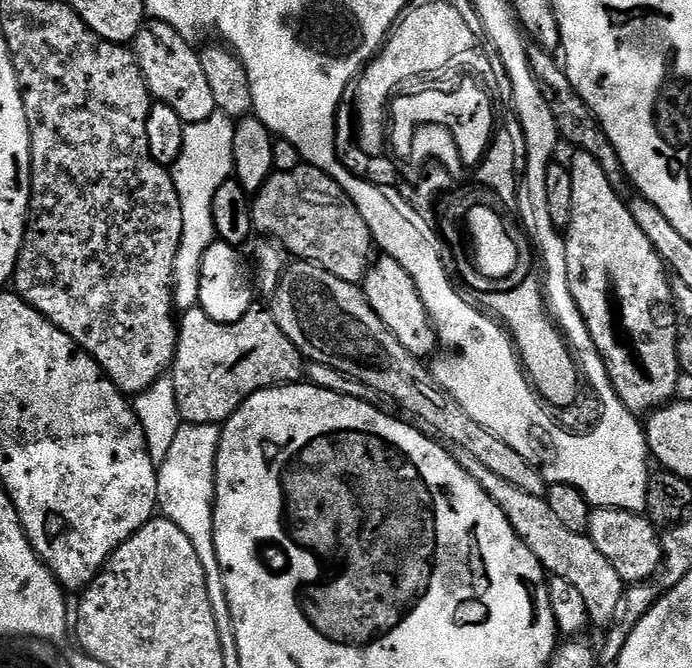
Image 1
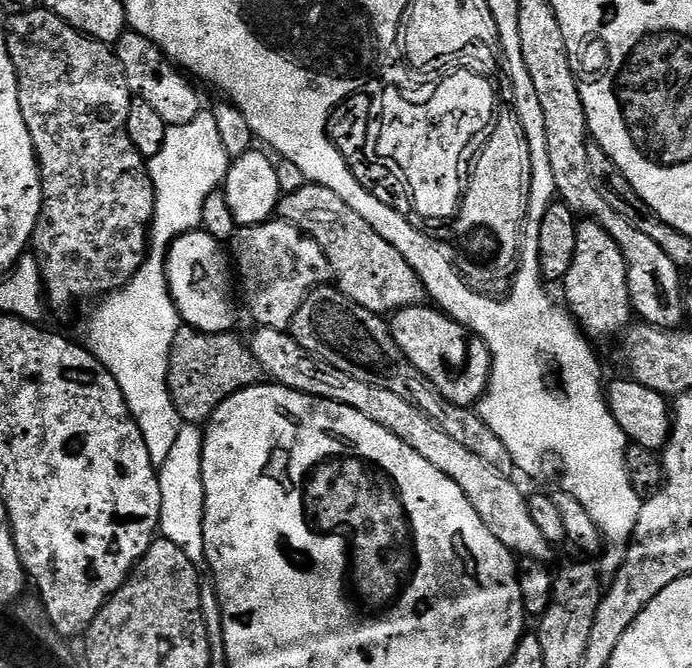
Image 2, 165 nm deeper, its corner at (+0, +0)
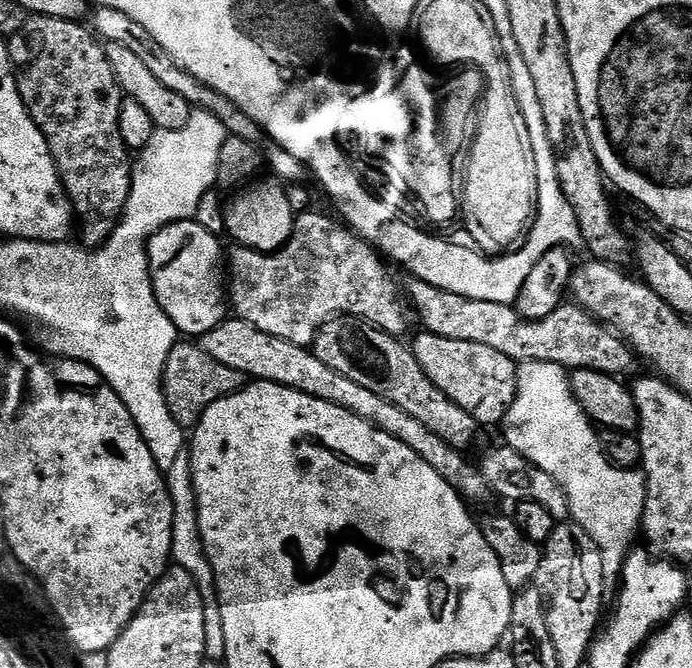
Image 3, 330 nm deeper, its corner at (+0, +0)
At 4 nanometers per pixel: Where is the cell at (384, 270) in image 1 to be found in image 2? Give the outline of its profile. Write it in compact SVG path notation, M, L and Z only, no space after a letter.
M430 306L400 309L391 317L390 327L394 342L398 342L398 350L406 354L408 361L444 395L445 400L460 408L472 408L479 405L480 399L488 390L488 383L492 377L492 355L484 339L480 336L473 336L458 321L451 320L449 316L445 316L443 312Z

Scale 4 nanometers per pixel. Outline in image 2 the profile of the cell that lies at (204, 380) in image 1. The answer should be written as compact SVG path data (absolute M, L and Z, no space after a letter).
M187 326L176 331L170 350L168 386L173 404L185 425L207 425L223 400L264 379L264 367L258 358L254 358L251 347L245 341L243 344L236 334L200 332Z

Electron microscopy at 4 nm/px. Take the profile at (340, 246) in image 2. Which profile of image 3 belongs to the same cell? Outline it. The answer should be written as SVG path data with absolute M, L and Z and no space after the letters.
M412 278L409 279L409 284L407 288L406 284L406 300L410 305L411 311L421 320L424 325L422 325L423 331L433 332L438 334L442 338L458 338L458 342L478 342L478 346L490 346L490 350L498 350L498 354L506 354L506 358L515 360L520 364L529 364L530 362L554 362L555 364L560 364L562 367L569 370L575 370L578 368L589 368L595 372L604 372L608 376L615 376L617 378L624 378L624 375L631 370L635 364L638 364L637 357L634 355L631 347L613 329L609 328L606 324L601 324L595 316L591 316L585 308L581 308L579 304L575 302L565 302L561 304L558 310L554 310L554 314L550 314L546 318L541 320L523 320L518 313L516 313L515 307L510 304L499 304L498 302L486 302L485 300L475 300L474 298L462 298L458 294L450 294L449 292L443 292L438 290L434 286L430 286L430 282L422 282L421 280Z

